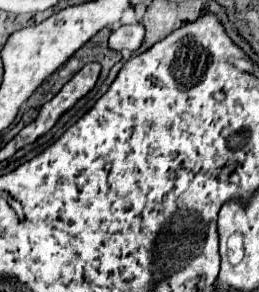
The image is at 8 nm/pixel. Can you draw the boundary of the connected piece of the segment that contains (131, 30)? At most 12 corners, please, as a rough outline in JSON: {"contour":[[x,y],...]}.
{"contour":[[141,24],[121,26],[109,48],[135,52],[143,44]]}

